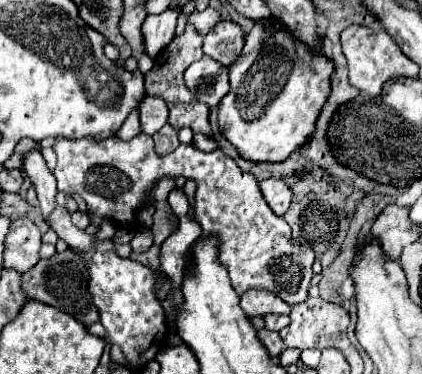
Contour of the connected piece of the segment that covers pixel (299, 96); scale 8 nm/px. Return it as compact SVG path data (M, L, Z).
M275 21L275 29L267 31L261 23L255 23L253 31L245 37L245 49L241 59L229 65L229 83L231 91L219 103L219 131L221 135L239 151L245 161L255 163L281 163L293 151L303 147L315 131L317 117L321 113L323 103L331 93L331 73L335 69L333 61L325 55L313 55L311 59L301 59L301 43L295 41L289 31Z

